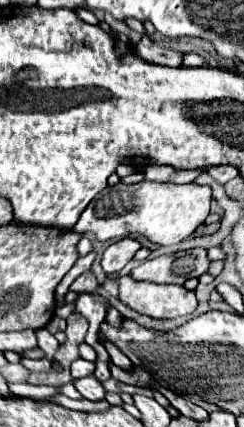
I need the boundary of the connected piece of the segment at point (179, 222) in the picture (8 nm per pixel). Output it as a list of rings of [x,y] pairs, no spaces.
[[[143,181],[137,185],[117,183],[113,187],[105,187],[89,207],[83,211],[81,219],[73,229],[79,233],[95,233],[99,241],[121,239],[125,235],[143,235],[151,243],[157,245],[175,245],[185,237],[195,233],[199,225],[205,223],[211,209],[211,187],[203,187],[197,183],[175,185],[175,183],[159,183],[159,181]]]

